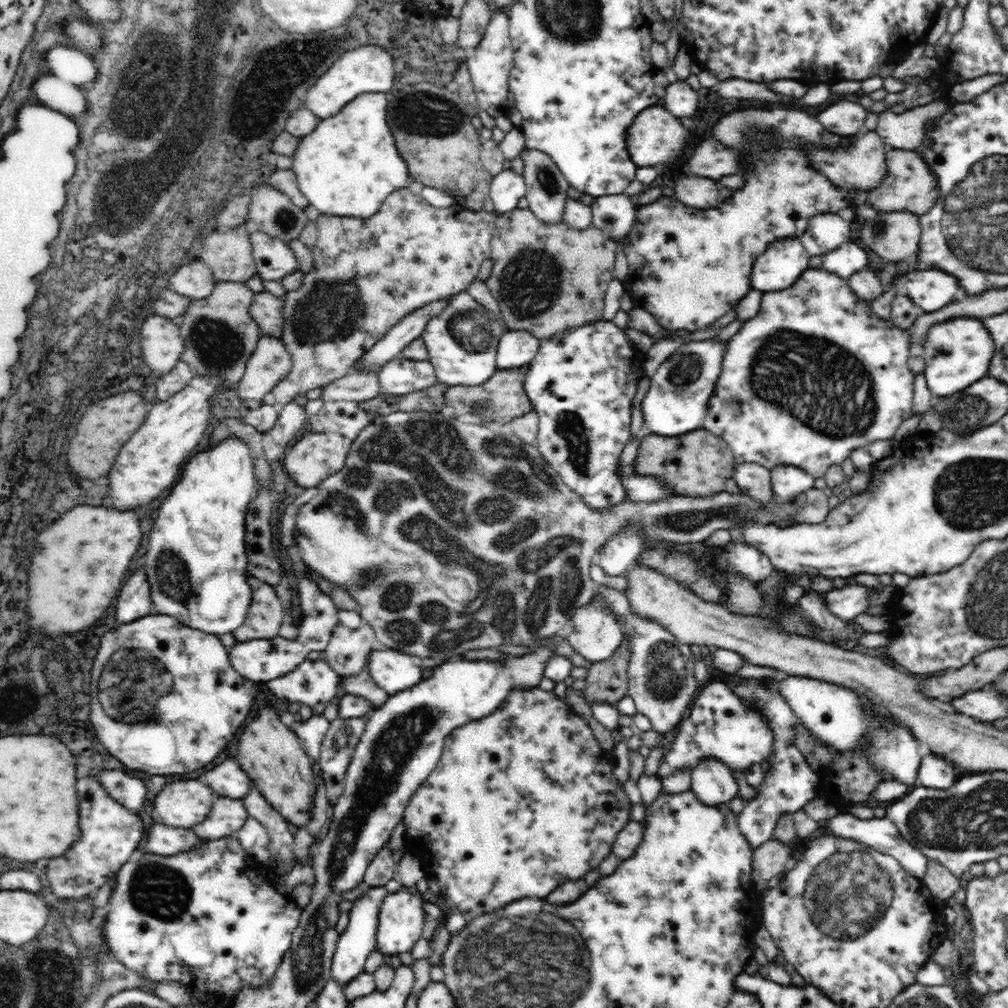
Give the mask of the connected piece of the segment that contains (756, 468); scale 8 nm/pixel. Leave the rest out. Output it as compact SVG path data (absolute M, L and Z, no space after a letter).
M736 463L733 476L742 493L762 506L772 506L771 472L756 463Z

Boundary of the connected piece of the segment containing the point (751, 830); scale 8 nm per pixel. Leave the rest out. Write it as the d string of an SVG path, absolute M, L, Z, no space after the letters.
M744 680L740 686L734 686L727 682L727 687L748 706L750 710L756 710L769 723L773 732L772 760L768 762L766 780L758 787L758 798L750 800L746 806L737 814L737 823L740 832L751 845L752 850L758 848L762 843L769 841L774 836L774 828L781 814L794 813L810 800L820 796L821 780L819 774L812 772L804 756L794 746L794 726L800 724L800 719L792 712L791 705L780 696L778 692L766 690L762 684L768 680Z

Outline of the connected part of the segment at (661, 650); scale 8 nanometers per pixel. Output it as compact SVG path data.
M597 584L595 589L598 592L598 596L610 606L612 613L624 617L623 631L630 637L629 666L627 668L627 676L629 677L628 695L634 701L636 712L648 718L652 731L660 734L660 736L665 736L667 739L668 736L674 734L676 725L680 724L684 712L688 710L688 705L692 704L696 692L702 686L695 678L694 662L698 661L698 657L693 655L688 645L679 642L662 625L659 625L659 622L648 621L647 618L640 618L635 613L632 613L631 606L624 592L610 588L605 584Z

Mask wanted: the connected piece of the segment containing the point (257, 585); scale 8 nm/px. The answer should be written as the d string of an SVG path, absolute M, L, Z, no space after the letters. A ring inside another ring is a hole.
M248 576L253 590L253 601L249 606L249 617L233 633L239 643L254 640L279 640L279 629L285 616L284 608L271 584L256 577Z

